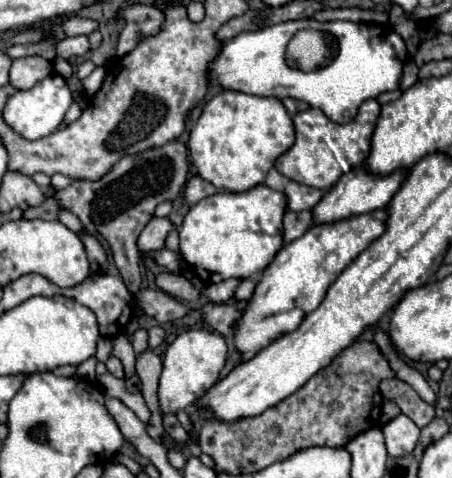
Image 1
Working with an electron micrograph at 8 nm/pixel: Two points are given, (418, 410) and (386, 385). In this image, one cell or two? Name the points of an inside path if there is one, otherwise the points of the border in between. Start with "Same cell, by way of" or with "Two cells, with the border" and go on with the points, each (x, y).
Same cell, by way of (400, 399)

